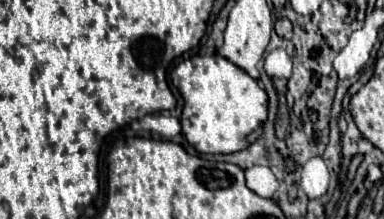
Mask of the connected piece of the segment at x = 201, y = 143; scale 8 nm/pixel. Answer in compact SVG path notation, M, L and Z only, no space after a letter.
M216 53L204 57L194 55L190 59L184 59L174 67L172 83L184 97L184 111L180 117L182 133L198 153L236 153L246 149L262 135L262 125L268 117L268 95L256 79L252 79L246 71L238 69L238 65L234 65L232 61L226 61L226 57Z

